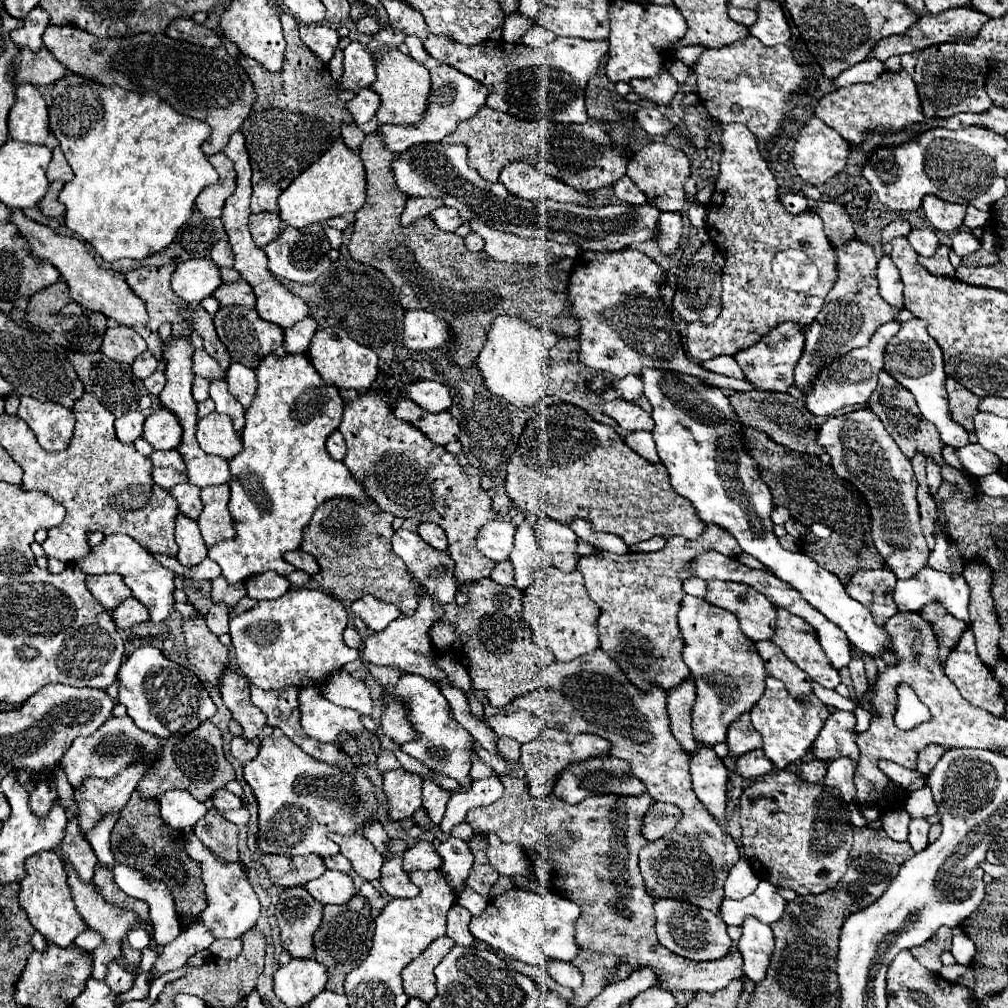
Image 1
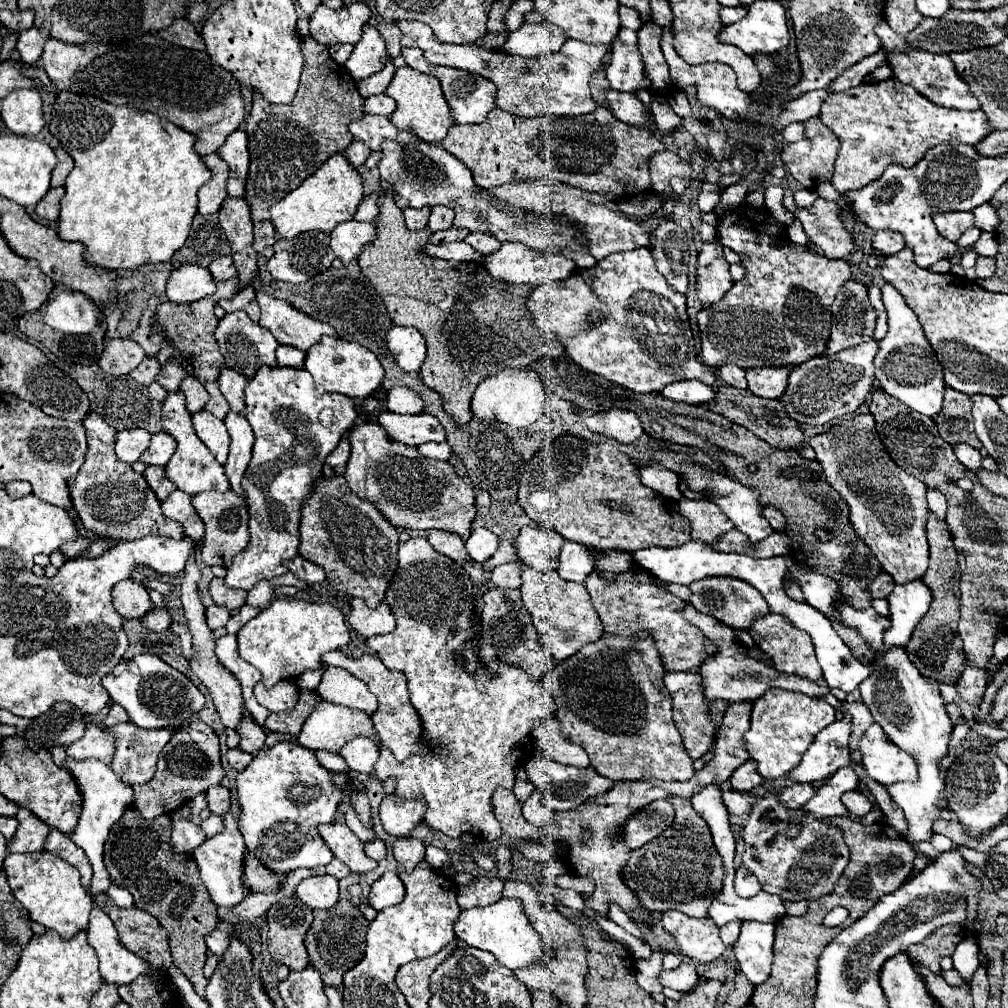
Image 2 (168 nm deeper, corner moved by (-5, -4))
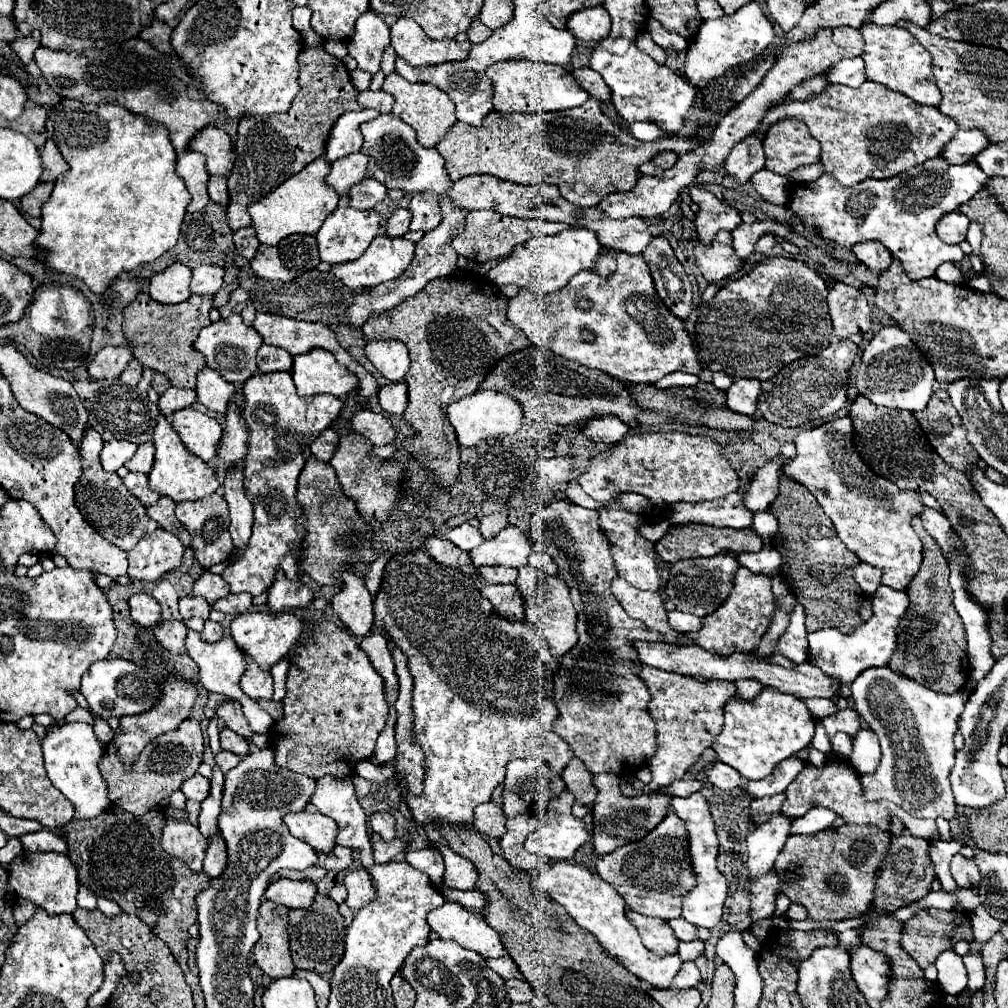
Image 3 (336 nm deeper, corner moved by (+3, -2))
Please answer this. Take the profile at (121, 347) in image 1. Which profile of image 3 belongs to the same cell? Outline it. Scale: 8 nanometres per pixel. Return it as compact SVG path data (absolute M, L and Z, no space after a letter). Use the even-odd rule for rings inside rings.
M108 346L94 356L92 364L88 366L88 372L94 378L118 378L118 374L128 366L130 360L132 360L130 346Z

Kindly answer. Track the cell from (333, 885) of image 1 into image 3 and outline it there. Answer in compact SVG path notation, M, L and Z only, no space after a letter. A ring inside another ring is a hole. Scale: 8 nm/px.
M280 878L266 888L266 898L288 908L308 908L312 906L316 892L318 890L312 880Z

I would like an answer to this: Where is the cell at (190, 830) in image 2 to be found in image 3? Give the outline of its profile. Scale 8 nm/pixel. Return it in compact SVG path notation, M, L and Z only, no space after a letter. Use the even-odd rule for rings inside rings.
M166 818L162 830L162 850L170 856L184 860L192 870L202 870L202 860L208 848L208 840L188 820Z

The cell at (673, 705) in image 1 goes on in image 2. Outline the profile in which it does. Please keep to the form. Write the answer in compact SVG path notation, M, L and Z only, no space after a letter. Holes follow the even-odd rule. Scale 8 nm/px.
M664 672L664 686L668 688L670 696L672 696L672 712L674 712L674 724L682 736L682 744L688 752L688 756L692 760L702 758L712 742L714 742L714 732L716 726L710 718L710 710L708 710L708 702L704 700L704 686L700 680L698 672Z

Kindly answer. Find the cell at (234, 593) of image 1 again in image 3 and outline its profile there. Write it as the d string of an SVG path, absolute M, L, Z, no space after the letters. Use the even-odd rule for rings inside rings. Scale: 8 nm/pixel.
M208 570L194 582L194 596L202 596L208 600L208 604L214 604L216 600L230 594L228 582L224 582L222 576L214 576Z

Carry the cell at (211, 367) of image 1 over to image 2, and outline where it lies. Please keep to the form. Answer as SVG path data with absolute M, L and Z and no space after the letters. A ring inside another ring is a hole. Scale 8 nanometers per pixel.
M206 382L206 390L208 390L208 394L210 394L210 400L208 400L208 404L206 404L206 410L212 412L216 418L224 420L230 408L228 408L228 402L224 400L224 396L222 396L220 390L218 390L218 384L216 384L216 382Z

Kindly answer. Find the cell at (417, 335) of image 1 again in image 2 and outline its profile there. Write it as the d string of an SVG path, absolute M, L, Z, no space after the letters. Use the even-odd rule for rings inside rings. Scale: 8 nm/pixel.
M392 326L386 332L386 346L404 372L420 370L426 356L426 344L416 328Z

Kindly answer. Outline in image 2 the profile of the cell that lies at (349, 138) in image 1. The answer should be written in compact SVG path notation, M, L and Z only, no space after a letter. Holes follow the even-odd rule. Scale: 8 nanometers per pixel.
M354 140L354 142L346 148L344 156L348 158L348 162L350 162L356 170L360 170L360 168L364 166L366 158L370 156L370 148L366 148L362 142L356 142L356 140Z

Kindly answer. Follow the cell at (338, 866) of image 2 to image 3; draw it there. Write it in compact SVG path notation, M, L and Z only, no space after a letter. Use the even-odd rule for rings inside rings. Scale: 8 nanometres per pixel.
M338 848L336 854L318 854L318 866L332 870L332 872L342 872L348 870L354 862L354 850L352 848Z

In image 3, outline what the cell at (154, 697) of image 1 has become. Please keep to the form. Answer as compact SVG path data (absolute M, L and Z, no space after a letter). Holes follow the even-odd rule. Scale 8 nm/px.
M106 658L100 662L94 662L88 672L82 676L82 696L90 704L90 712L100 718L122 718L122 716L134 716L152 710L162 698L160 680L150 674L144 666L138 666L132 660L124 658Z

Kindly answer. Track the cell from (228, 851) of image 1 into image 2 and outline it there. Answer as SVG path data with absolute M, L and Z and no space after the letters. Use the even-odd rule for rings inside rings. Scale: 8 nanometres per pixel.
M210 814L210 816L208 816L200 826L202 826L202 830L204 830L204 834L206 834L208 838L216 836L216 834L222 832L222 828L224 828L222 818L220 818L220 816L214 816L214 814Z

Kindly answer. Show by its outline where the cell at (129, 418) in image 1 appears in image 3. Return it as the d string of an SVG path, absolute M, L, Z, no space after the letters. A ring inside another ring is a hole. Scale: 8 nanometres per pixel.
M110 440L104 442L100 460L102 460L102 468L106 472L116 472L120 466L124 466L126 460L130 460L136 452L136 444L130 440Z

